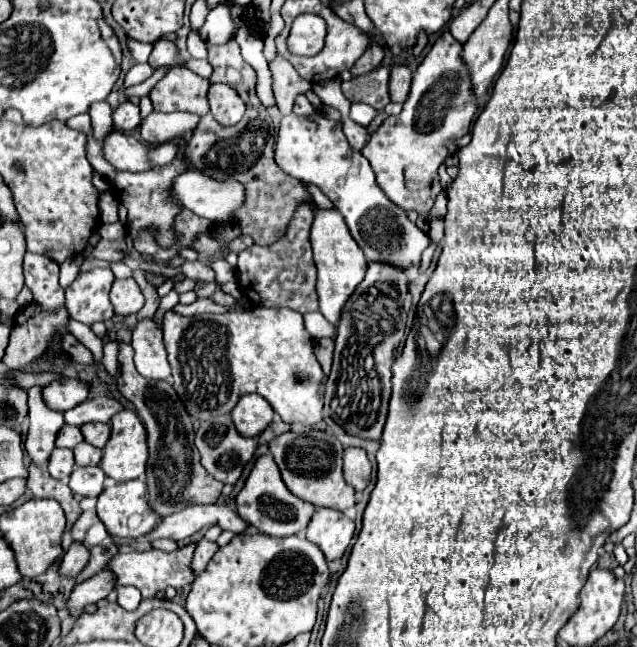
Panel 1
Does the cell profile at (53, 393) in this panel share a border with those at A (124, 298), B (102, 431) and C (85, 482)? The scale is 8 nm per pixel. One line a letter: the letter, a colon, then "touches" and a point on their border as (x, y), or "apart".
A: apart
B: apart
C: apart

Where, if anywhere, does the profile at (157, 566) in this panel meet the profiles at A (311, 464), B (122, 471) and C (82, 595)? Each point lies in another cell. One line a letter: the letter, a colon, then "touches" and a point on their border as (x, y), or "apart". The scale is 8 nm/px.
A: apart
B: apart
C: touches (112, 574)

